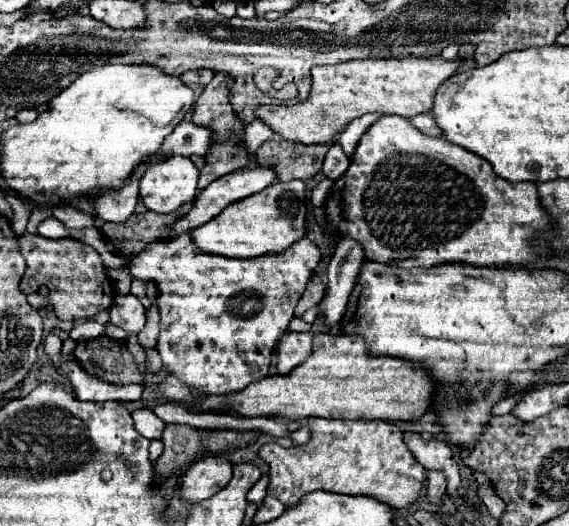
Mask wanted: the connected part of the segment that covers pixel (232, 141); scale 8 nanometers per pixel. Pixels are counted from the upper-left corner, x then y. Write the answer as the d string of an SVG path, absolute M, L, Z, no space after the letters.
M216 74L212 78L212 82L204 88L204 92L200 94L200 98L194 104L194 112L192 112L192 122L204 128L212 130L212 144L210 150L206 152L204 160L206 166L200 170L200 180L198 180L198 188L208 186L212 180L226 176L230 172L248 168L248 164L252 162L252 156L248 154L244 142L244 124L240 122L240 118L234 114L230 102L228 102L228 88L230 82L234 82L232 78L226 78L226 74Z

